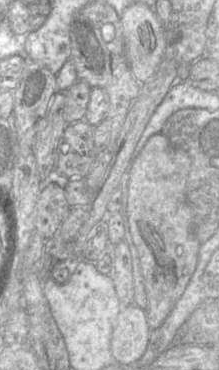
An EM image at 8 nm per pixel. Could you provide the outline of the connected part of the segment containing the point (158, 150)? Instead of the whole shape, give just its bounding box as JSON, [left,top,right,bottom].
[127,133,201,330]

